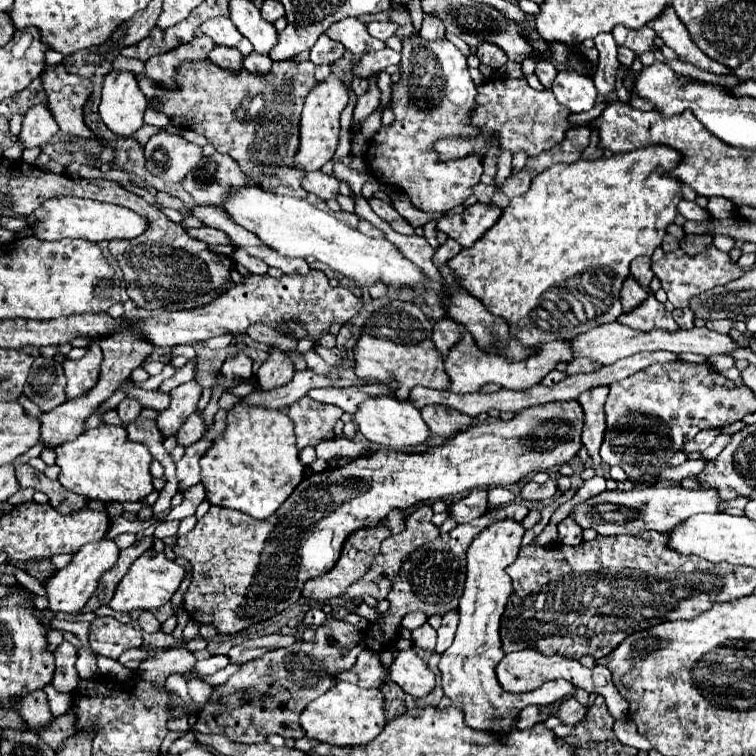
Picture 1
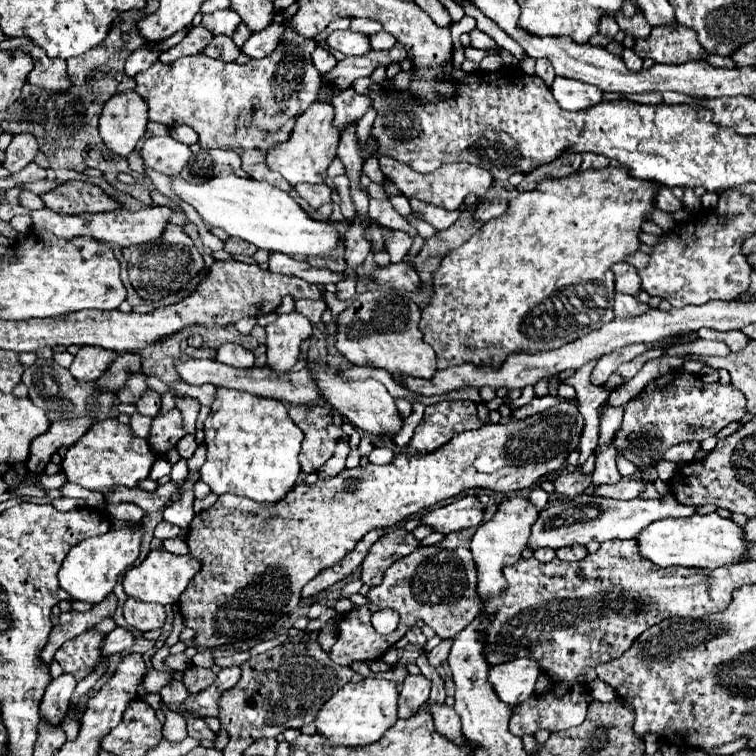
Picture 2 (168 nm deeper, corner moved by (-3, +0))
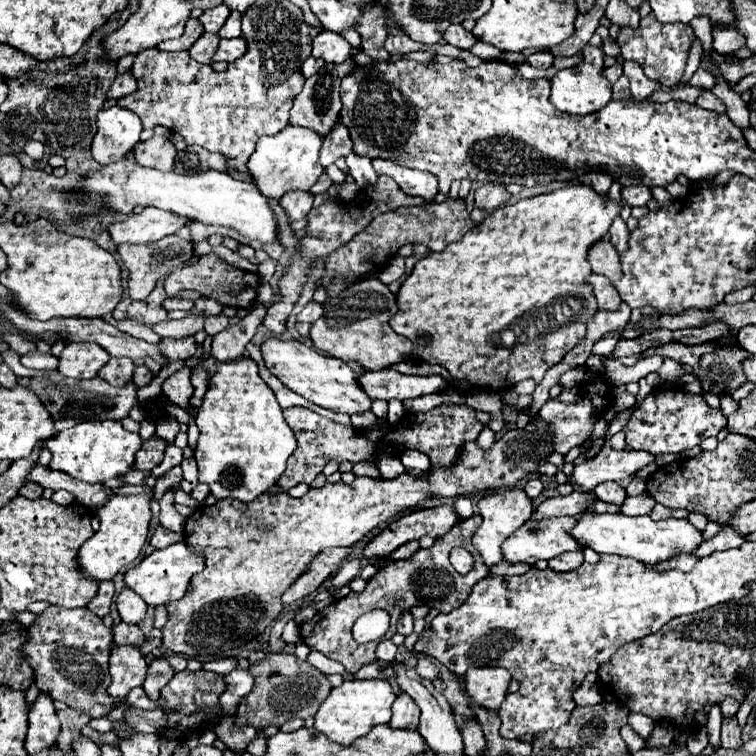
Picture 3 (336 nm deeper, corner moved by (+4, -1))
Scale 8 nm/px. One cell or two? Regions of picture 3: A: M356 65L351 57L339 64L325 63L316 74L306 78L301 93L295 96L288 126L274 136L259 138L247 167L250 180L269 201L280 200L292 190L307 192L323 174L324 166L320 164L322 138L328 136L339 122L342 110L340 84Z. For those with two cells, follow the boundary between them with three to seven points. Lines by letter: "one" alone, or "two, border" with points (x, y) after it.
A: two, border (288, 125), (300, 125), (314, 129), (322, 137)

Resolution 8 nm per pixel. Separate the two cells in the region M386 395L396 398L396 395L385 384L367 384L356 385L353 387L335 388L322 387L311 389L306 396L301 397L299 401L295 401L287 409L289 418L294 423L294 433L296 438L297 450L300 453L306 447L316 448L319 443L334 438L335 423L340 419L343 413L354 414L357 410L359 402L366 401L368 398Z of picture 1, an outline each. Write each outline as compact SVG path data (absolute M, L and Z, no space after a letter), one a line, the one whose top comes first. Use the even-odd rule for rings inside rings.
M385 384L356 385L353 387L335 388L322 387L311 389L306 393L312 401L318 401L326 405L340 407L344 413L354 414L359 402L366 401L368 398L386 395L396 398L396 395Z
M304 396L287 409L294 423L297 450L316 448L319 443L334 438L335 423L343 415L340 407L326 405Z

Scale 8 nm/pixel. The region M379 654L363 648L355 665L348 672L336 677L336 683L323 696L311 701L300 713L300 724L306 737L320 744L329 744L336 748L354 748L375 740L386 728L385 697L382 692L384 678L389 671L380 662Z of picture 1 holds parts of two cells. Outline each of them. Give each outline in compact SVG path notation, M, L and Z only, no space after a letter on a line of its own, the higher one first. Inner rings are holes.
M363 648L353 668L339 674L336 682L344 681L362 688L382 690L384 678L388 677L389 671L382 665L379 656L379 654Z
M344 681L333 684L327 693L311 701L311 704L300 713L300 724L306 737L336 748L366 745L383 732L387 722L382 690L362 688Z

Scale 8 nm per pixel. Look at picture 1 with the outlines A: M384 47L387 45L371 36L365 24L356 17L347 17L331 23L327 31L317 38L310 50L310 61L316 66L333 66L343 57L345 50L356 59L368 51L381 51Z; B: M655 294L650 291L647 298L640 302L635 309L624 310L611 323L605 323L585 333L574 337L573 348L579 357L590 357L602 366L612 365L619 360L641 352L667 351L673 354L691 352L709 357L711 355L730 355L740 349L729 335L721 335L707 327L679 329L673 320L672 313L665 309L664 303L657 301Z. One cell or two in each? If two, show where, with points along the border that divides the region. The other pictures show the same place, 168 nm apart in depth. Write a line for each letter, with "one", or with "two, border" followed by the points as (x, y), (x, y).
A: two, border (325, 32), (335, 40), (345, 49)
B: two, border (615, 320), (639, 330), (649, 330), (651, 328), (674, 330), (678, 328)

